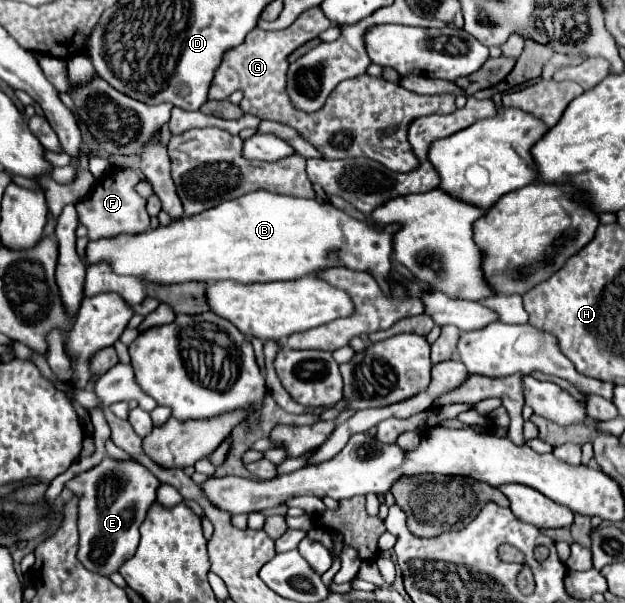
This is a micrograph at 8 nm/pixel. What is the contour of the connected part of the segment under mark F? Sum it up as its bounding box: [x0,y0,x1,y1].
[77,165,149,239]

